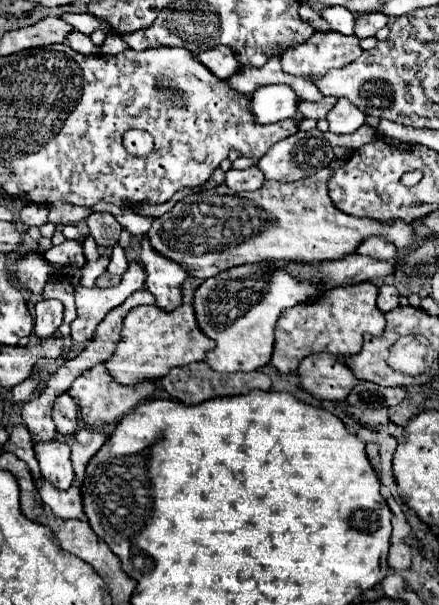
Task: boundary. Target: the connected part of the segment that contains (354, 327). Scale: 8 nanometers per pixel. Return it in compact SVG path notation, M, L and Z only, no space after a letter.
M361 282L327 290L317 304L301 304L283 310L275 326L275 350L271 364L281 374L291 374L303 358L315 352L329 352L335 356L353 356L361 352L365 332L379 336L385 330L385 316L377 310L375 300L377 288L371 282Z

